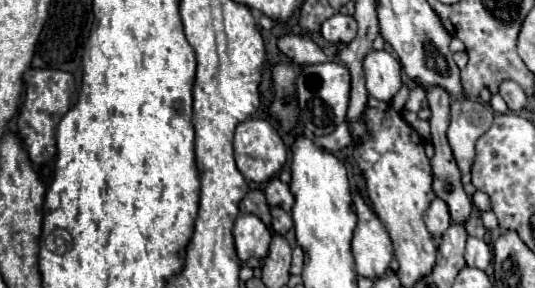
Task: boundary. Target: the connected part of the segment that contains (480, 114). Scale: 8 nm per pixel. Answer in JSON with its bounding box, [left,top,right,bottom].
[448,99,494,173]

